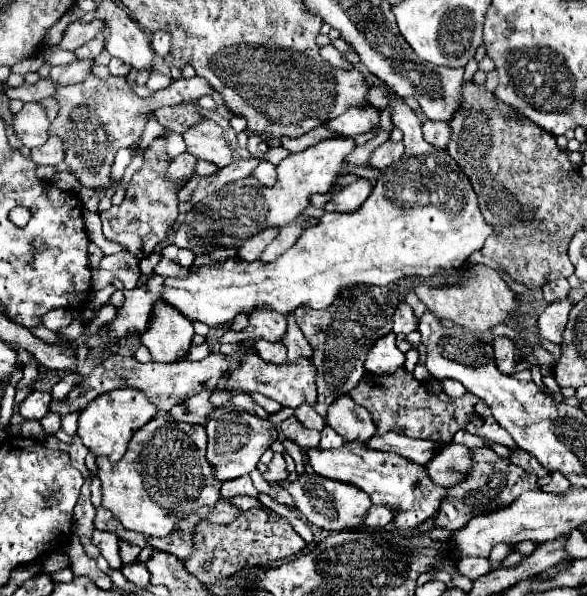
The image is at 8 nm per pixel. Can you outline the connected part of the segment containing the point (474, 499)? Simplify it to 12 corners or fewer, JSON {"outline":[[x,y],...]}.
{"outline":[[491,448],[447,488],[435,526],[457,530],[475,514],[537,488],[535,474]]}

